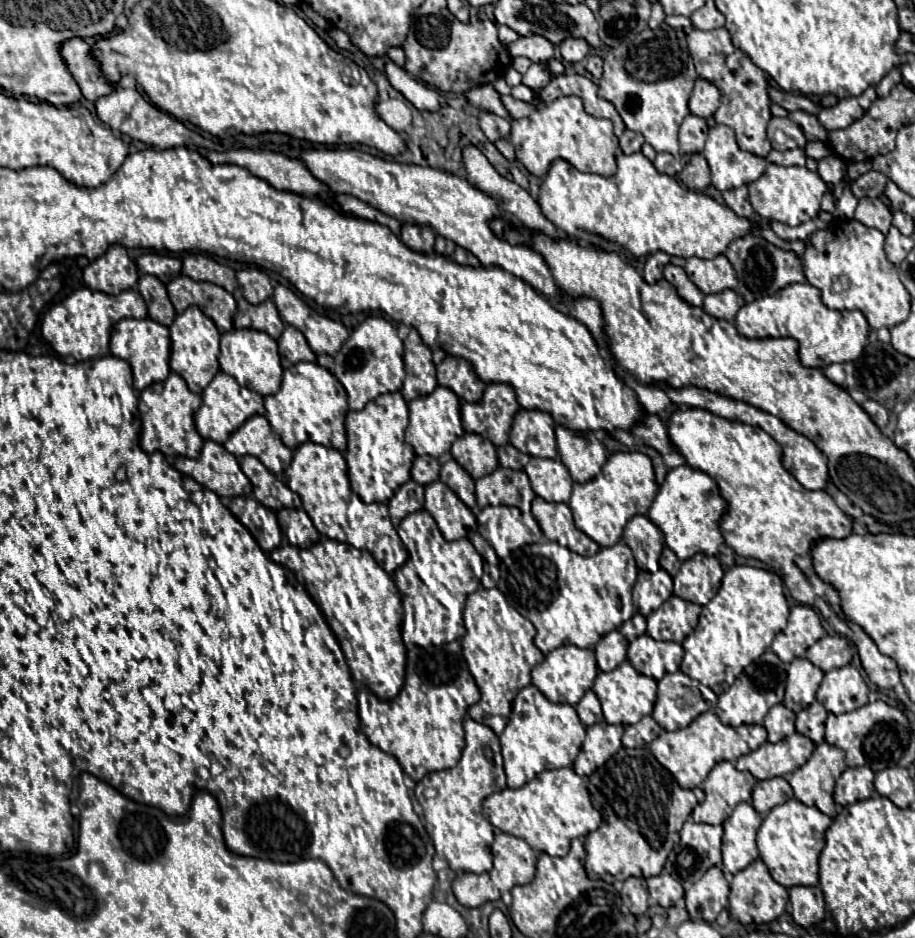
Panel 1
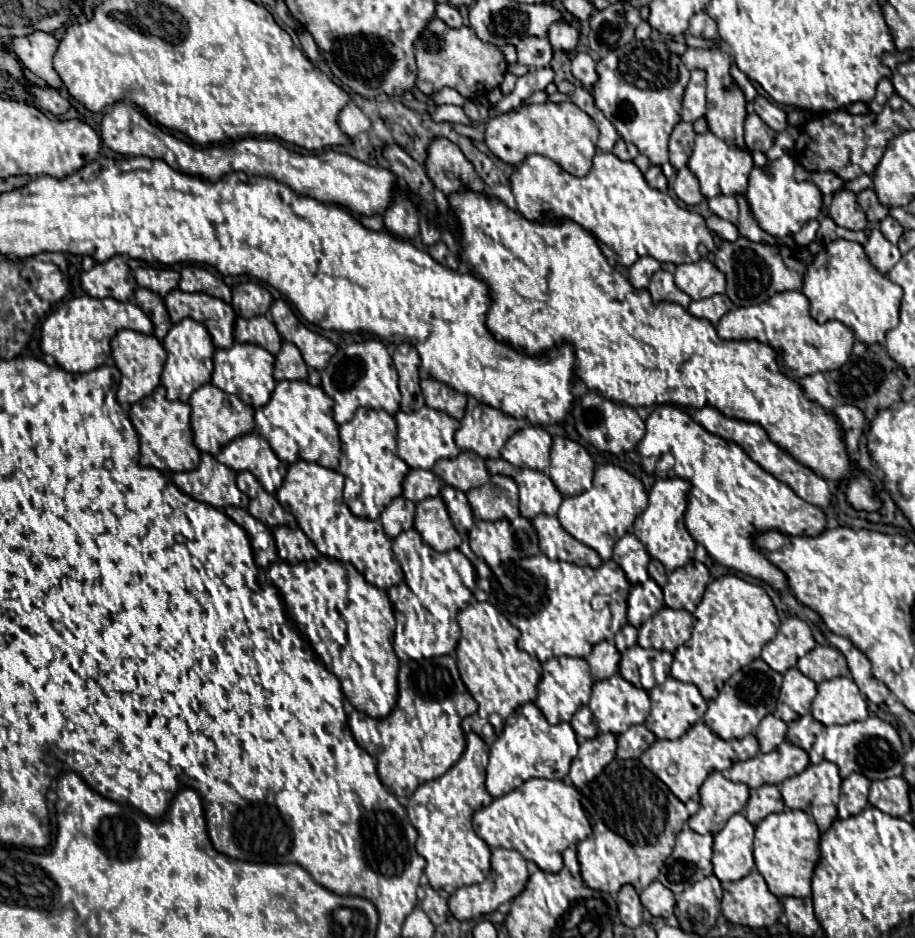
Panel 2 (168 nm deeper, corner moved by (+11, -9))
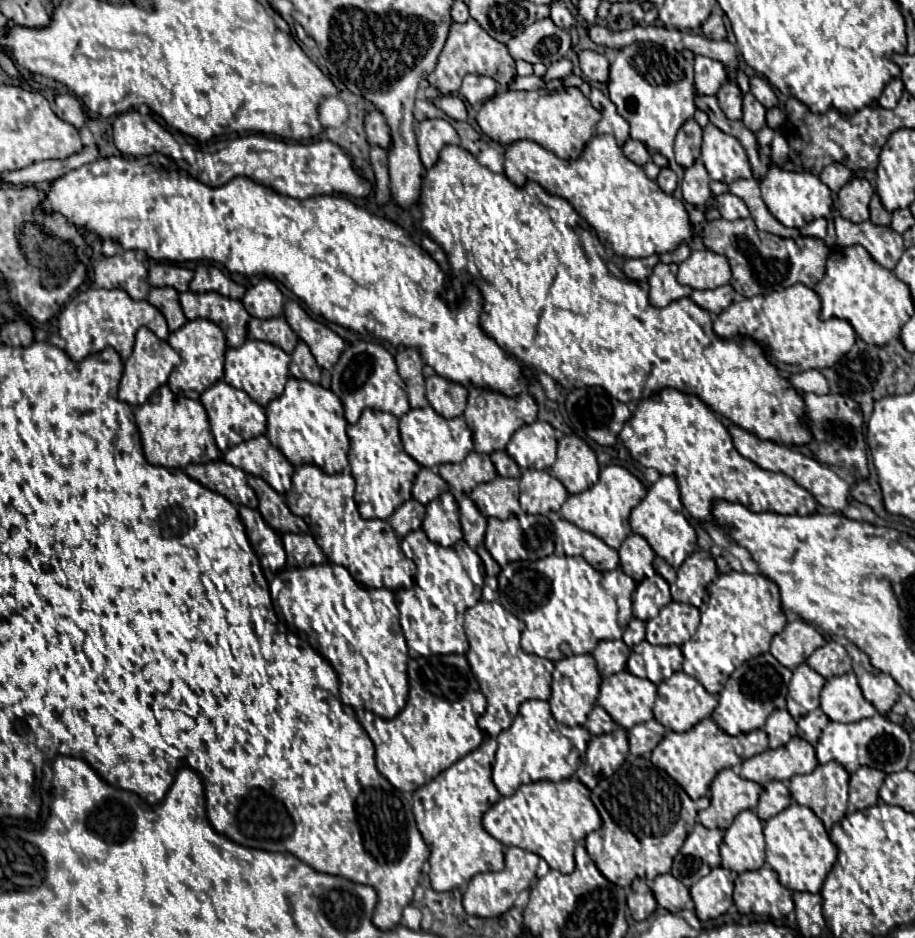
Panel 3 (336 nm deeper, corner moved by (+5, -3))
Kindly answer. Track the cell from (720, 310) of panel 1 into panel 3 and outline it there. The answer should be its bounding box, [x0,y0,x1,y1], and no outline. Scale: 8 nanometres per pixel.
[690,286,734,314]

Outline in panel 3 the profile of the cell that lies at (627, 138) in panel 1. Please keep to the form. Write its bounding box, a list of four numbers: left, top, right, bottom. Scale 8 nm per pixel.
[622,140,650,166]

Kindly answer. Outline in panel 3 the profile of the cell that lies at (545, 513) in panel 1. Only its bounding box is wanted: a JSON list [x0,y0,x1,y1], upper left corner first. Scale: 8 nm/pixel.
[553,518,618,572]

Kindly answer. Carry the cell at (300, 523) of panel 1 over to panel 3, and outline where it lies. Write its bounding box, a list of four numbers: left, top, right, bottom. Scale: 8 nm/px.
[282,532,326,568]

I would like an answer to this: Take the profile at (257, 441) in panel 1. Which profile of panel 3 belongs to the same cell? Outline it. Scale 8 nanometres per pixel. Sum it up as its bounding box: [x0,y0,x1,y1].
[224,436,294,494]

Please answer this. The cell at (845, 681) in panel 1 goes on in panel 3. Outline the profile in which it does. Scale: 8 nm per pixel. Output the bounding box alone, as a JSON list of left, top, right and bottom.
[820,672,876,722]

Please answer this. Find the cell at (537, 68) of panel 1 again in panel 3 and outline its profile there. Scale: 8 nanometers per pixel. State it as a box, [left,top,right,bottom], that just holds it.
[542,58,572,82]

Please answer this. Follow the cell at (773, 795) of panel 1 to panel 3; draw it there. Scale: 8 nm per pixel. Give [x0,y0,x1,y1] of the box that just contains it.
[756,780,790,820]

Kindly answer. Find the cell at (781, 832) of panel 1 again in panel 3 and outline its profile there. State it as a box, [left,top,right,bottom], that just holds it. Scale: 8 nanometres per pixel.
[764,802,836,894]

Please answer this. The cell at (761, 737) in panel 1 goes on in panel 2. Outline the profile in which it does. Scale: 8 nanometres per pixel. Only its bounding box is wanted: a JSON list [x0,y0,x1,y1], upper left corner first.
[640,722,758,802]

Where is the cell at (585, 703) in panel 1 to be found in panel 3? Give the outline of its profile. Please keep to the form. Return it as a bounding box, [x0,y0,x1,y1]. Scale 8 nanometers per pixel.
[586,704,616,734]

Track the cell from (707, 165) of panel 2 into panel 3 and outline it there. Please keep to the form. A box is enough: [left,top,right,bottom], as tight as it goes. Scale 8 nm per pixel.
[702,124,752,184]

